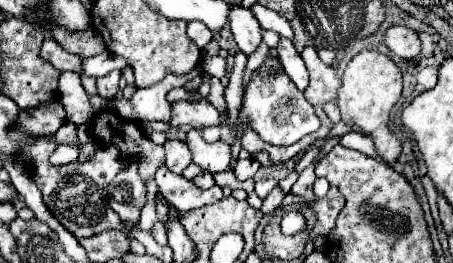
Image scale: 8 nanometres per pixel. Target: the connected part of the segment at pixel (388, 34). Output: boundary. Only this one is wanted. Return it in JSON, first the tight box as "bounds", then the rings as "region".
{"bounds":[383,26,419,60],"region":[[[391,26],[385,30],[383,34],[383,42],[385,46],[399,56],[401,60],[411,60],[419,54],[419,38],[417,32],[405,28],[405,26]]]}

